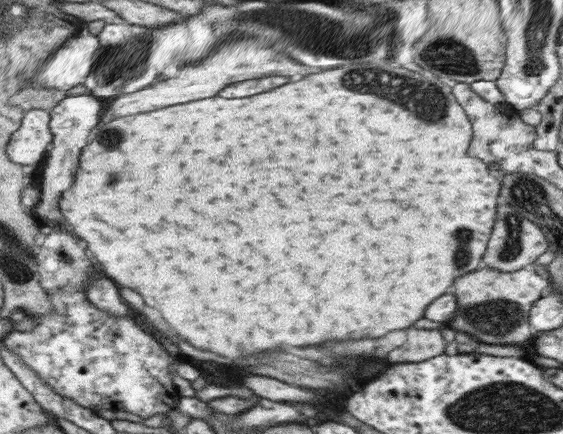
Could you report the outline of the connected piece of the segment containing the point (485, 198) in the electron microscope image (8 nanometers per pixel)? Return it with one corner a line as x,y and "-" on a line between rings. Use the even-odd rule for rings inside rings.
351,62
333,69
325,69
321,74
311,74
301,82
291,82
285,84
277,90
259,94
259,96
249,96
249,98
237,98
237,100
227,100
227,98
207,98
207,100
197,100
191,104
177,104
171,108
163,108
161,112
145,112
139,116
125,116
125,118
114,118
110,122
102,122
95,131
92,142
85,147
84,154
80,162
80,170
77,173
73,186
64,192
64,198
61,201
63,213
66,217
66,225
73,230
87,244
89,248
95,252
95,256
101,260
101,264
105,266
107,274
127,286
133,288
137,292
141,292
147,298
147,304
155,306
157,310
163,312
165,320
171,322
171,326
175,326
175,330
189,340
193,346
201,348
201,350
209,350
215,354
221,354
225,358
231,360
241,360
241,358
249,358
249,356
257,356
265,350
275,350
273,346
285,346
285,344
293,344
293,346
315,346
315,344
323,344
327,340
359,340
359,338
379,338
385,336
391,330
401,330
411,326
415,320
423,318
425,308
439,296
443,296
447,292
447,288
453,284
455,278
473,272
487,248
487,242
491,237
493,224
497,219
497,208
501,206
501,186
503,180
501,176
497,176
497,172
493,172
493,164
487,164
479,158
471,158
467,156
467,148
471,144
471,136
473,136
472,124
469,117
465,114
461,103
456,100
452,93
452,87
446,83
439,81
433,74
423,74
405,70
405,68
391,68
391,70
383,70
391,66
390,64
379,64
379,62
-
391,98
397,98
401,102
391,102

